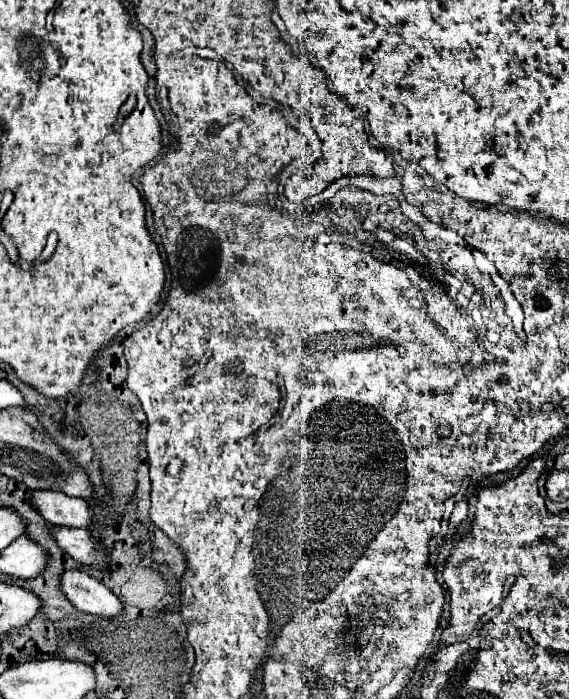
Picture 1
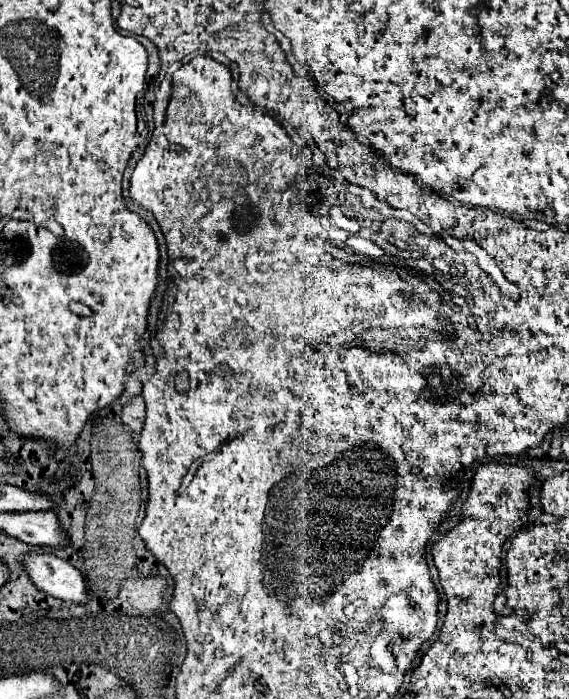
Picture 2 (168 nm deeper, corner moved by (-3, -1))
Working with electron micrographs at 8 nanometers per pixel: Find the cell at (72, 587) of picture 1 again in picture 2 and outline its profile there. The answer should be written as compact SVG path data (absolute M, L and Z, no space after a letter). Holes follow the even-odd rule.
M27 553L21 555L21 565L37 589L63 601L87 603L85 579L71 563L55 555Z

